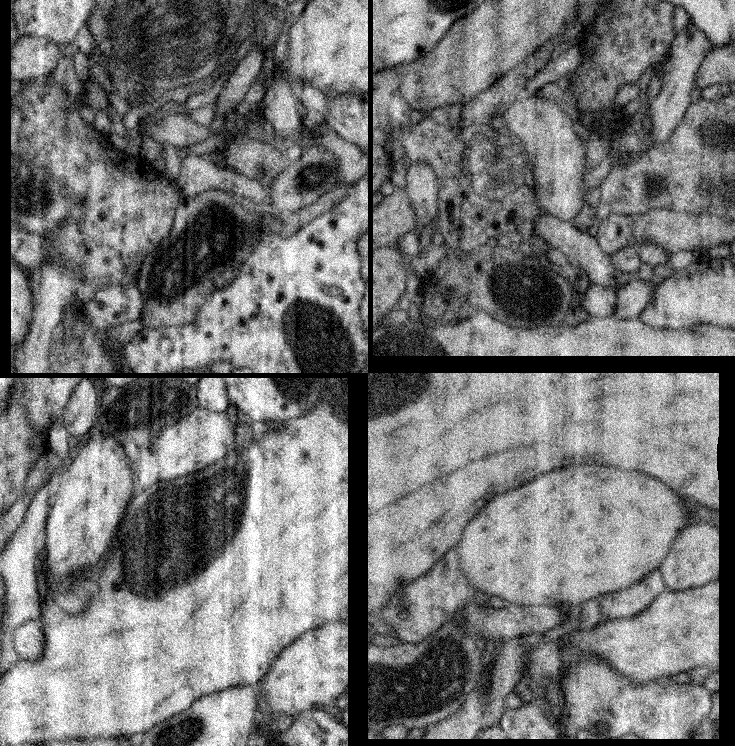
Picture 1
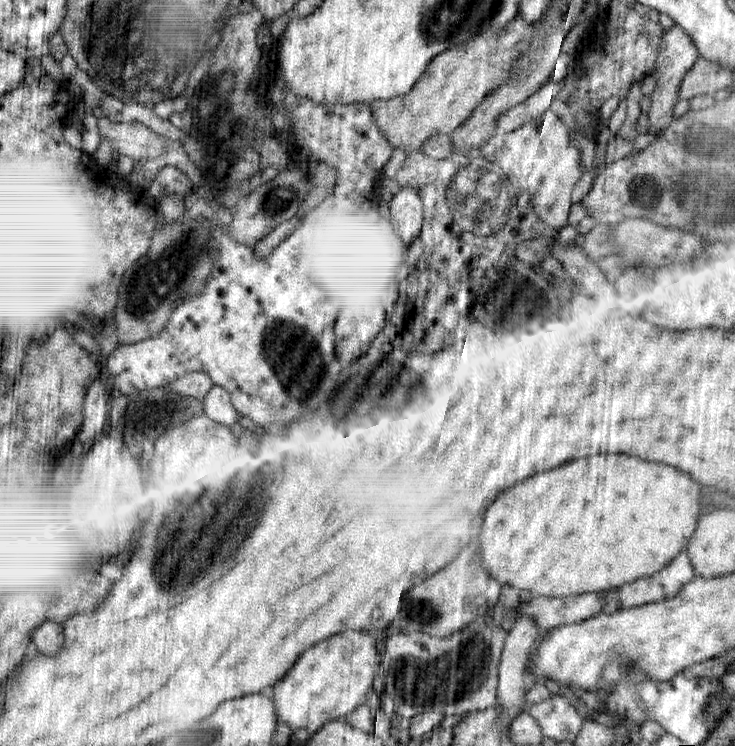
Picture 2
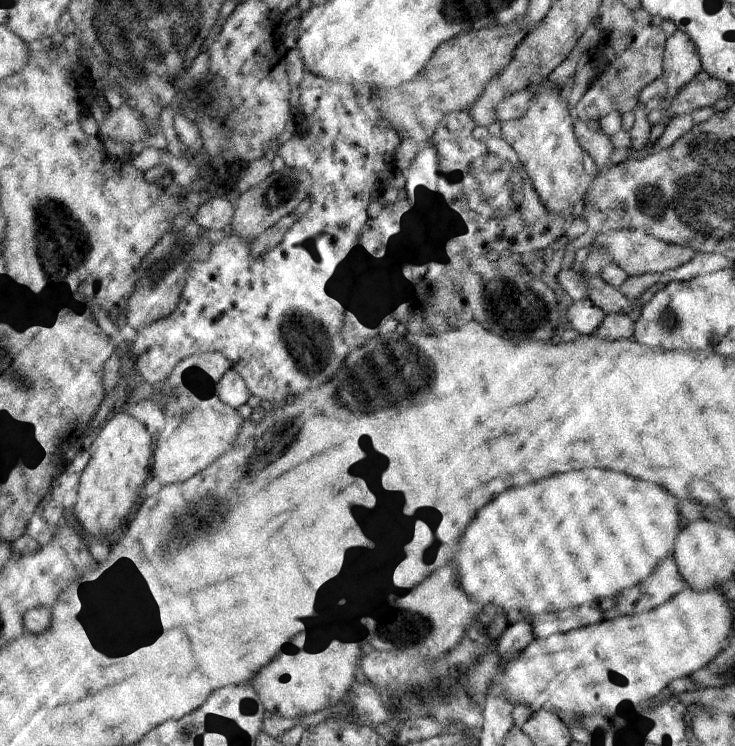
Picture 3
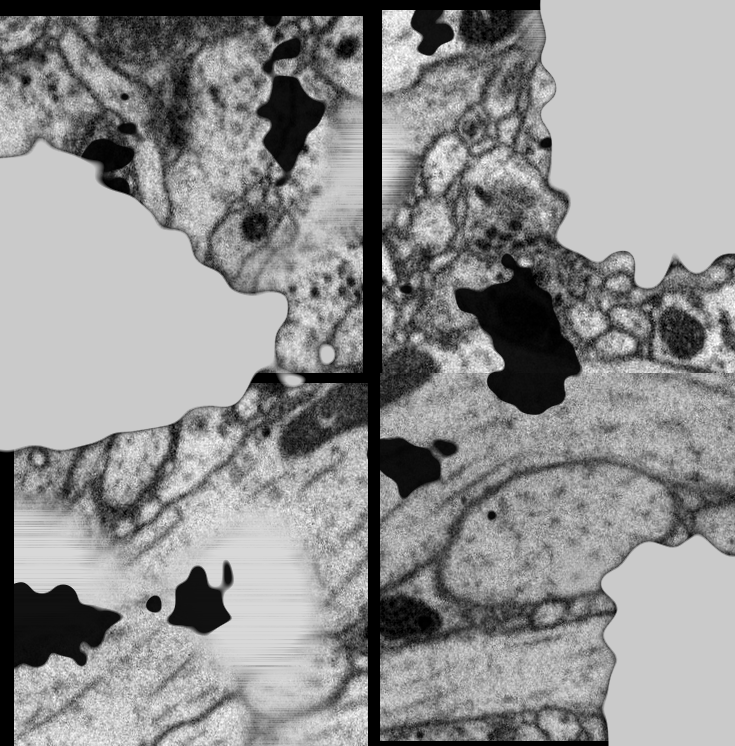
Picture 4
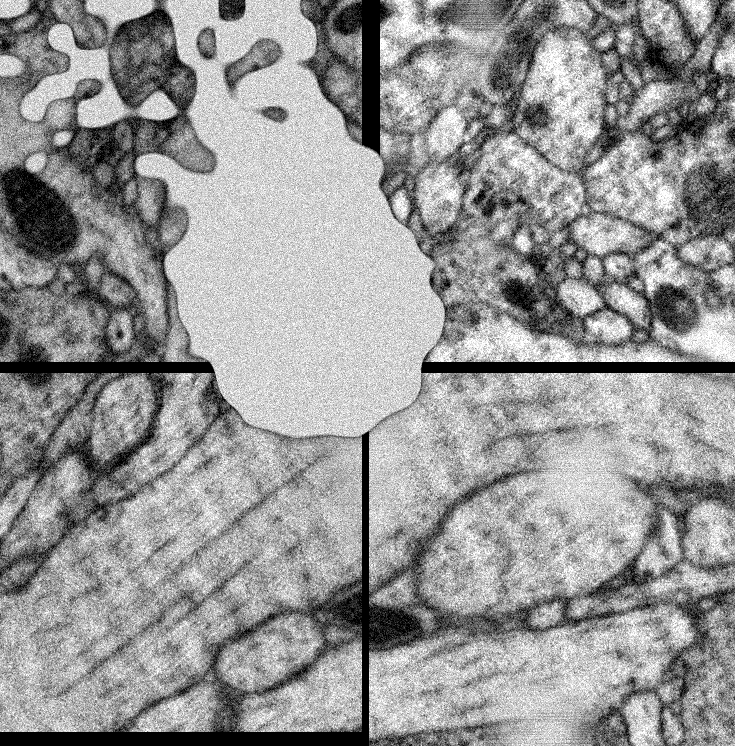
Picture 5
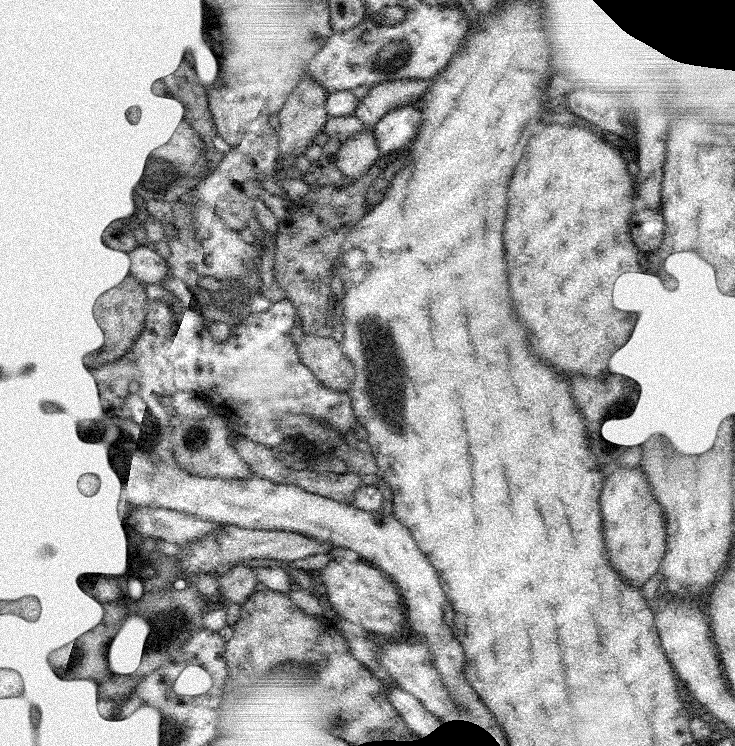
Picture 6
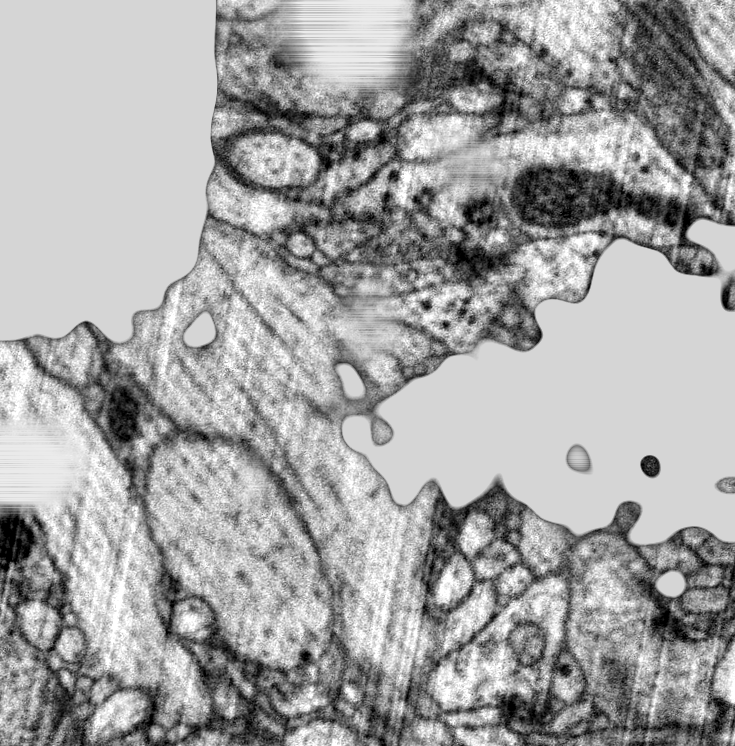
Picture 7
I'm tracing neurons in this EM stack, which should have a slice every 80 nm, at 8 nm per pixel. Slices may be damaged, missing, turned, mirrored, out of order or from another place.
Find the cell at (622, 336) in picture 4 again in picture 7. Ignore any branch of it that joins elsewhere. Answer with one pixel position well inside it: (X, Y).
(451, 588)

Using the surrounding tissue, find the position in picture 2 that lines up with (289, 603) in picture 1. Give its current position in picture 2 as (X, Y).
(315, 608)

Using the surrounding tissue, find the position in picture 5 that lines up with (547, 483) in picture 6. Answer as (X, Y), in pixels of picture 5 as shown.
(280, 557)

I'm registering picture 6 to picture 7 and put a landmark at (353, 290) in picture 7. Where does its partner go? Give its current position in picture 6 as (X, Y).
(347, 437)

